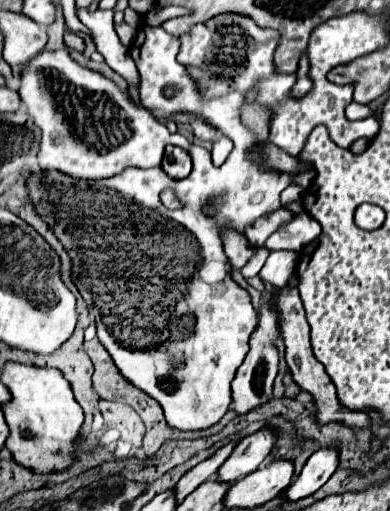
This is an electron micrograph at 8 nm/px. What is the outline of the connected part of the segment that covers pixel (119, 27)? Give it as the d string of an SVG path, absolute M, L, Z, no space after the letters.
M125 22L121 24L115 24L115 31L121 41L121 43L127 47L132 44L132 40L134 40L137 30L128 26Z

